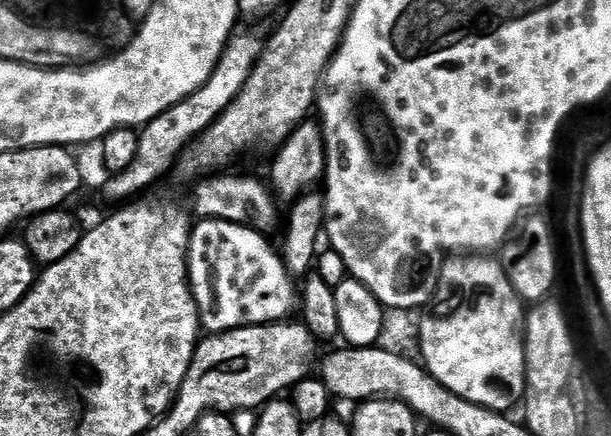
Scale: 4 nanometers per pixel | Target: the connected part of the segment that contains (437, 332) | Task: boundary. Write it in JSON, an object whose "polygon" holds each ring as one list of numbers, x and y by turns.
{"polygon":[[452,258,445,263,436,283,436,295,427,305,428,313,418,320,419,359,446,390,471,404,508,414,526,395,526,308,509,286,505,269,484,260]]}

